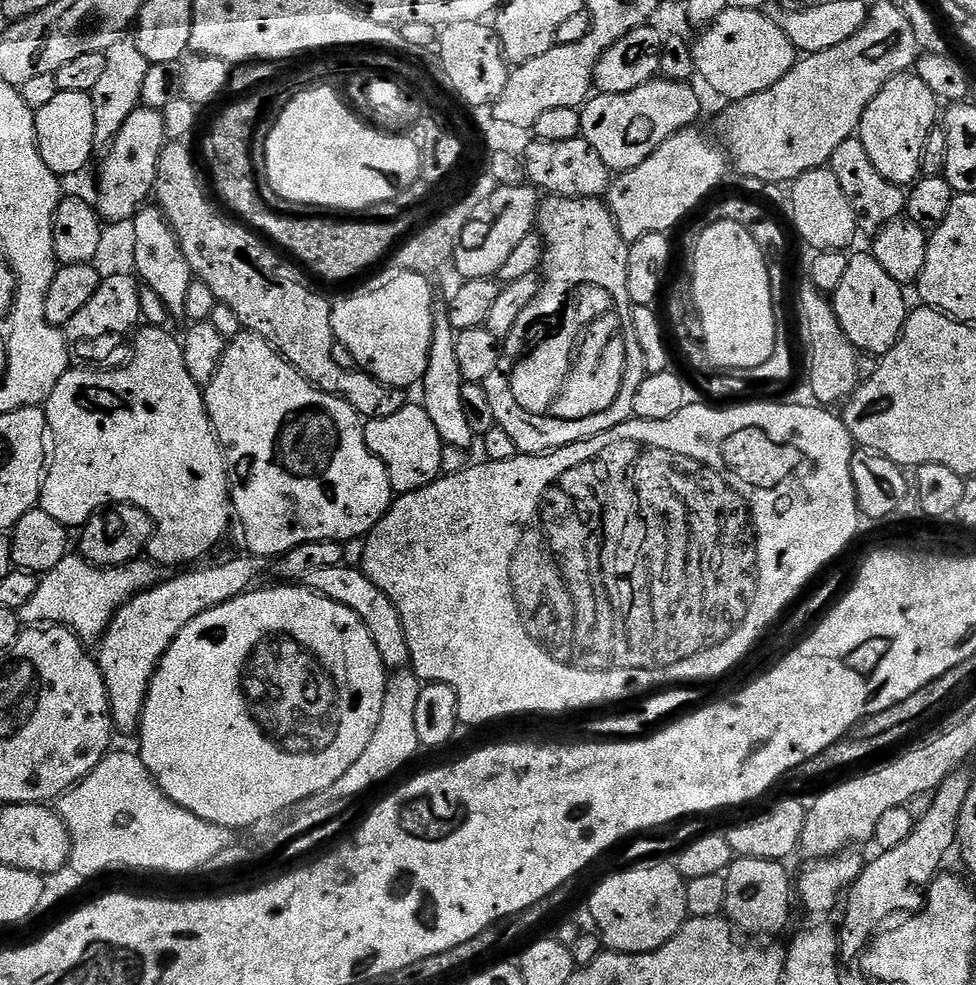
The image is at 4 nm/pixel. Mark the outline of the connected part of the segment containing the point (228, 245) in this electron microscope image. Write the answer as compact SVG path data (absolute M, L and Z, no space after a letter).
M184 142L165 143L156 167L154 200L164 213L165 219L172 225L172 230L182 246L182 254L186 254L190 262L193 277L206 282L206 286L214 290L214 298L218 304L230 306L230 310L238 314L241 329L256 332L262 338L266 338L266 342L272 344L283 356L284 361L294 366L294 370L298 370L298 374L302 374L302 378L309 380L319 392L346 401L365 421L390 418L390 414L398 414L398 410L402 410L406 403L405 389L392 388L389 384L378 382L363 370L347 372L342 370L342 366L334 363L332 347L336 345L336 335L332 329L330 300L319 296L314 289L307 288L302 281L295 280L292 277L292 268L287 264L289 261L283 255L276 256L277 249L265 243L251 227L229 218L223 211L216 212L217 205L208 201L208 196L204 193L204 184L200 181L200 172L196 169L196 160L186 145Z

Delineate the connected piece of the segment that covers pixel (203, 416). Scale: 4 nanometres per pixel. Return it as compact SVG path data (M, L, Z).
M141 327L134 336L132 357L128 359L128 363L123 368L85 370L80 366L73 367L58 382L58 386L54 386L54 394L50 394L50 398L46 402L46 411L48 413L48 431L51 439L56 439L57 444L56 465L53 468L51 465L47 469L44 483L40 489L38 506L46 514L50 514L50 518L54 518L69 530L80 530L101 510L107 510L118 504L138 506L142 510L146 510L146 514L152 519L154 525L152 540L148 543L146 549L147 559L161 569L163 569L162 567L176 568L172 570L180 570L185 566L195 565L192 563L195 560L202 559L227 534L228 523L233 523L234 520L228 463L224 461L224 451L220 448L212 419L208 417L201 385L196 384L194 378L190 378L190 370L186 370L183 343L177 337L175 340L166 329Z

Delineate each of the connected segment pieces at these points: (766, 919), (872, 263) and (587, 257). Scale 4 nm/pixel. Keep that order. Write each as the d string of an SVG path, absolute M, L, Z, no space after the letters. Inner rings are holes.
M736 858L733 859L732 863L728 866L728 871L726 873L726 879L728 885L726 886L726 902L724 903L724 912L726 913L727 919L731 921L733 925L745 928L752 936L772 936L768 938L776 938L776 935L783 930L788 924L788 919L792 916L792 900L794 904L794 884L788 881L788 872L784 869L785 865L779 860L758 860L756 858Z
M867 251L849 255L842 286L831 297L832 309L838 322L850 338L850 342L861 353L882 357L900 341L904 323L910 311L910 304L904 301L905 289Z
M549 195L540 205L538 232L541 237L546 238L542 261L544 280L542 276L536 289L536 297L532 299L530 306L526 306L526 310L522 310L522 314L518 314L518 322L514 322L514 330L510 330L510 334L502 341L498 366L494 370L494 374L490 374L490 378L486 378L483 383L486 394L490 398L490 410L494 410L496 427L506 430L506 434L510 434L510 438L514 438L517 453L530 456L543 456L549 452L557 452L560 448L589 440L614 426L628 423L629 420L633 419L634 394L646 375L642 346L638 346L638 338L634 334L634 326L632 325L634 305L626 286L630 244L624 240L619 232L615 218L612 216L607 203L600 198L595 200L571 200L565 196Z

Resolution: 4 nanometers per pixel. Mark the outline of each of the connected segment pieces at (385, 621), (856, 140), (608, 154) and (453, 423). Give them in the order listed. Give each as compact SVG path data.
M344 564L329 566L326 570L317 570L310 574L306 586L320 596L330 598L342 606L346 606L358 614L358 618L370 630L370 638L374 638L374 646L378 646L378 654L382 654L382 662L389 670L404 670L411 665L410 646L406 646L406 630L402 630L402 618L398 618L398 610L370 578L359 567L348 568Z
M859 135L849 138L834 150L830 161L834 178L842 186L842 194L846 194L846 202L850 202L850 210L854 210L856 227L861 233L875 234L881 232L887 224L901 219L906 212L906 192L899 184L891 184L882 174L878 174L878 166L870 162L870 154L866 154L866 146L862 146Z
M653 78L629 92L593 95L580 112L583 139L598 150L598 158L602 158L613 173L628 172L646 162L646 158L650 158L650 154L654 154L654 150L658 150L658 146L673 134L697 123L700 96L692 86L679 80Z
M437 311L434 318L434 338L430 346L430 362L426 366L426 374L422 381L424 400L422 407L430 414L430 422L438 429L438 434L449 448L471 449L474 437L470 430L470 422L466 422L466 414L462 411L462 369L458 367L458 350L456 349L456 328L450 322L447 311Z

